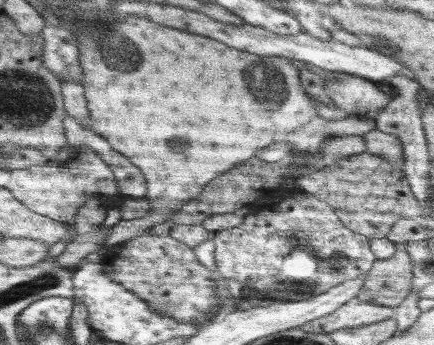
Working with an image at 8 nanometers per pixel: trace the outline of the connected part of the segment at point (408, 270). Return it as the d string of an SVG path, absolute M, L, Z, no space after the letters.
M401 245L394 256L386 261L376 261L372 269L361 277L362 293L356 299L395 309L412 291L414 268L408 251Z

